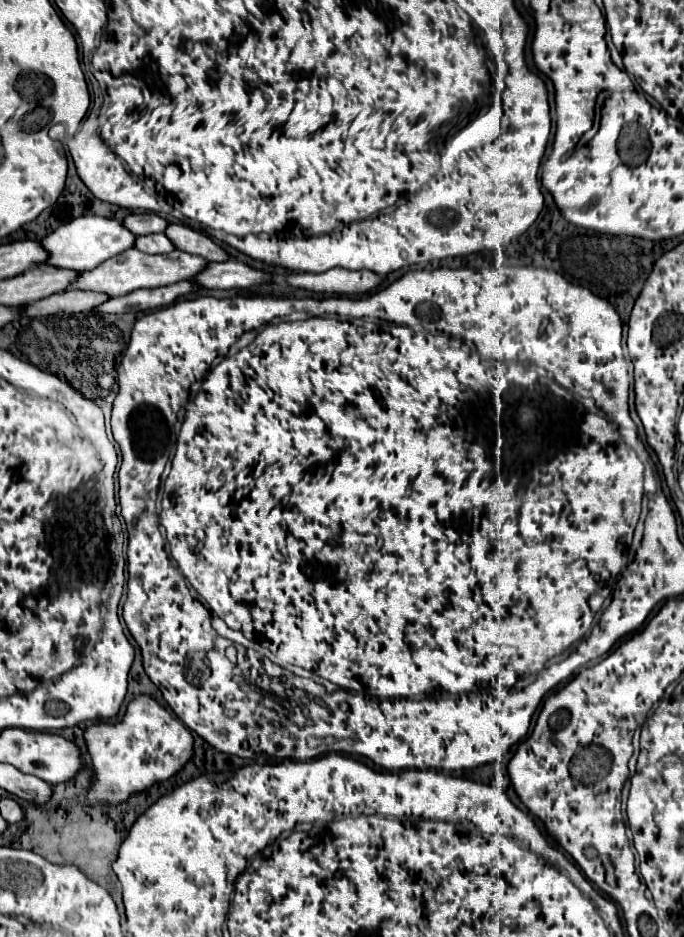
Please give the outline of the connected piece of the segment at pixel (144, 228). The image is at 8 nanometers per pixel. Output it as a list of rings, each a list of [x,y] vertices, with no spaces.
[[[135,213],[123,219],[123,223],[135,233],[135,235],[149,235],[149,233],[163,233],[169,225],[167,219],[155,215],[155,213]]]

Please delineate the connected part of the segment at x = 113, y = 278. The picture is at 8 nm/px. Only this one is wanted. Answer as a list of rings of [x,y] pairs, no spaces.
[[[127,249],[127,253],[119,253],[119,257],[113,257],[111,261],[105,261],[103,265],[95,267],[93,271],[83,271],[79,275],[79,279],[75,281],[75,285],[71,285],[71,289],[103,291],[111,297],[117,297],[117,295],[133,293],[137,289],[155,289],[155,287],[177,283],[181,279],[193,279],[207,265],[209,263],[207,263],[205,257],[183,253],[179,249],[175,249],[171,253],[165,253],[165,255],[149,255],[149,253],[143,253],[139,249]]]

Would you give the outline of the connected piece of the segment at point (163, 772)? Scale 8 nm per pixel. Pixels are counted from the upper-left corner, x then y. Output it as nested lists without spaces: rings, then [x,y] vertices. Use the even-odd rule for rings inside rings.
[[[151,697],[133,699],[119,723],[87,727],[85,741],[91,767],[95,769],[95,781],[87,793],[89,805],[105,799],[109,803],[121,803],[131,793],[143,791],[155,781],[165,781],[175,775],[193,753],[193,737],[189,729]]]

